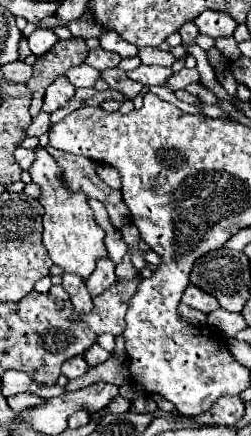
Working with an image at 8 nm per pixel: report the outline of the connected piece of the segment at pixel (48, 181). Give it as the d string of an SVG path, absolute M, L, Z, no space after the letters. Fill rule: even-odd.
M35 149L35 161L29 169L29 175L33 177L33 183L41 187L41 205L45 207L43 215L43 245L47 247L47 253L55 265L59 265L65 273L79 275L83 281L89 279L89 275L95 269L95 263L103 257L109 257L103 237L105 231L95 223L93 211L87 205L87 197L73 197L67 193L67 189L61 185L61 169L57 161L43 149Z

